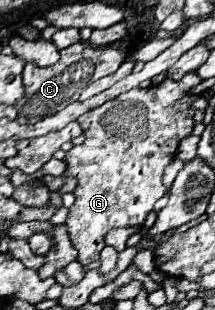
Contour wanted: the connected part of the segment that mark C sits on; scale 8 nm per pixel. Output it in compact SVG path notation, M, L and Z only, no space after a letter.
M78 42L72 44L64 50L60 50L60 60L54 66L48 68L40 68L40 66L32 66L26 64L24 66L24 86L26 86L26 94L22 98L22 102L16 106L18 108L18 122L20 124L32 124L38 122L50 114L60 112L62 108L66 108L70 102L76 102L78 96L82 94L82 90L96 82L98 78L104 78L108 74L114 74L120 64L124 62L124 52L112 48L112 46L90 46L88 42Z

